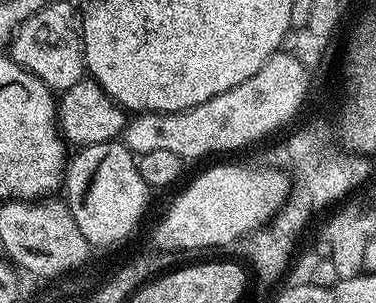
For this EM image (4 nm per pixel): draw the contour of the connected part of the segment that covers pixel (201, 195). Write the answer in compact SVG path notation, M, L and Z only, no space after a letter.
M221 163L218 167L207 168L202 175L184 184L185 192L170 205L169 212L153 231L153 247L158 252L201 251L204 247L233 245L245 236L258 232L281 211L291 195L290 176L282 171L272 171L269 167L240 167L237 163Z

